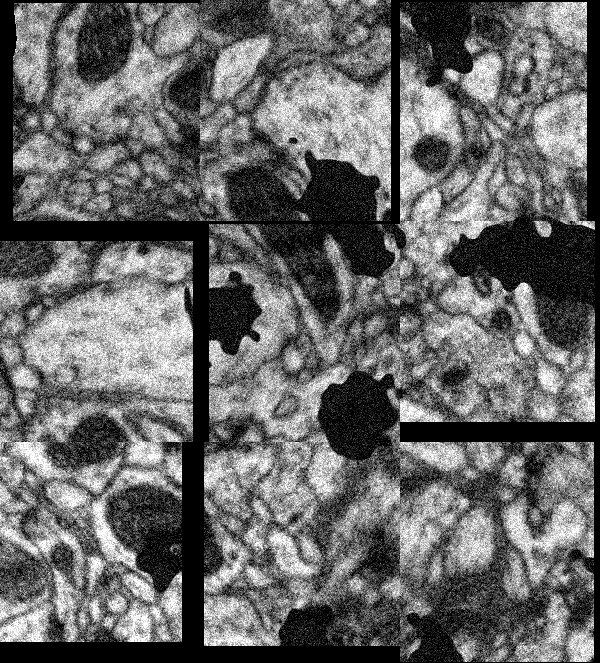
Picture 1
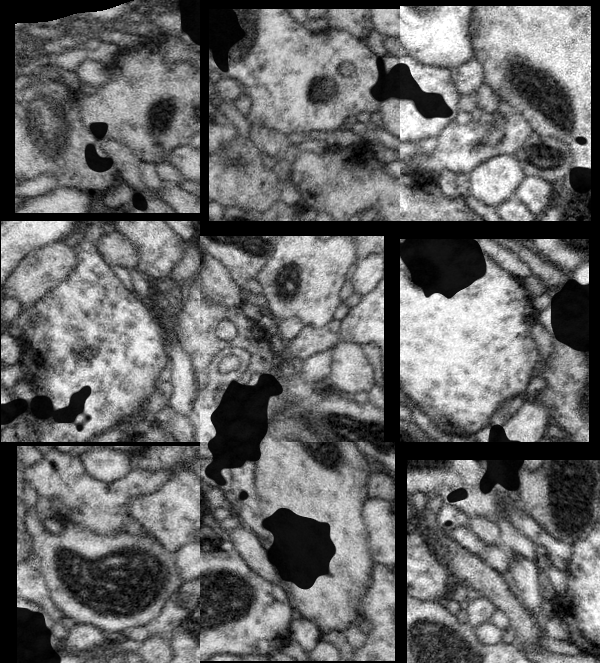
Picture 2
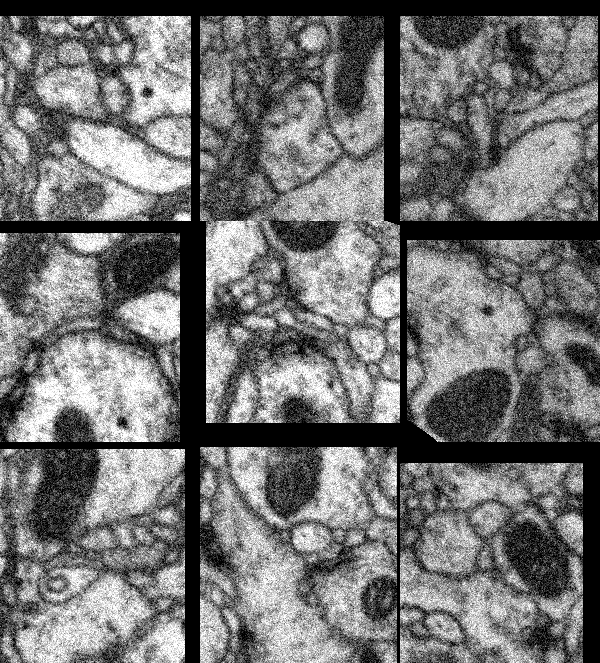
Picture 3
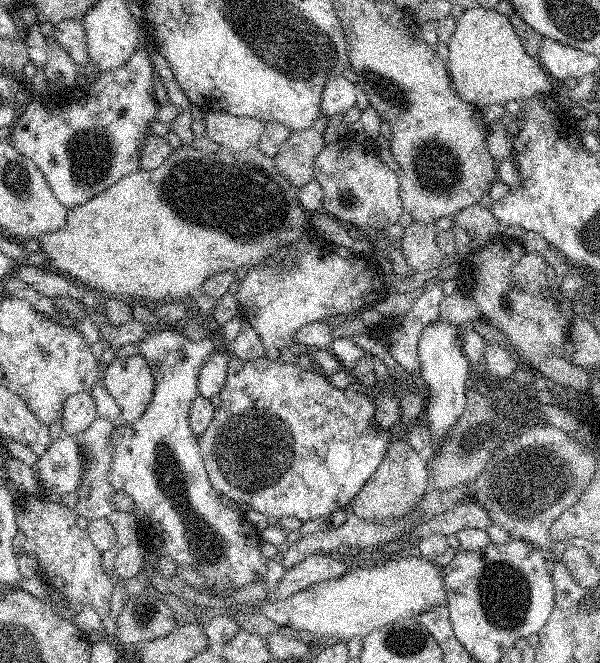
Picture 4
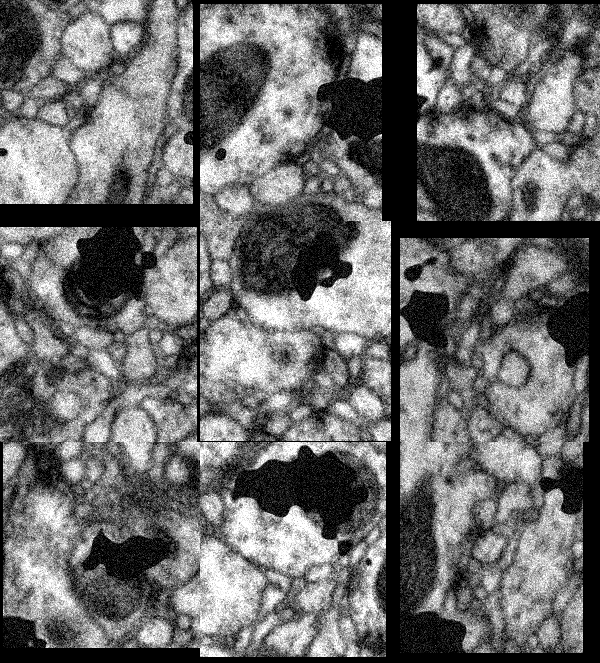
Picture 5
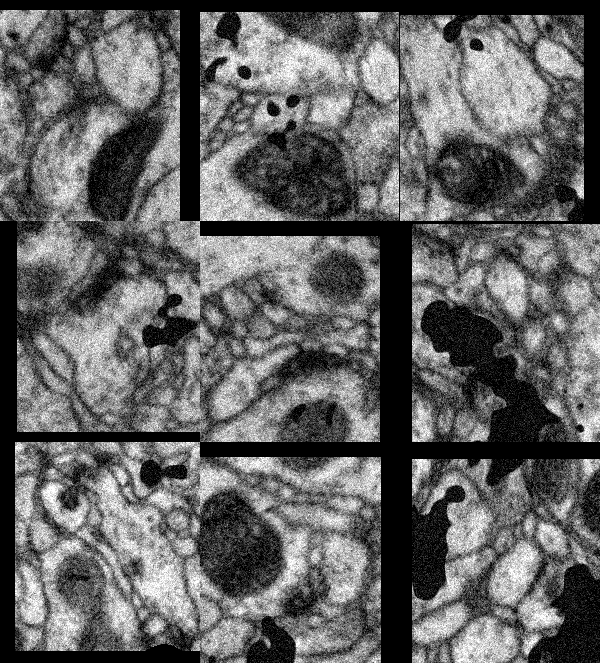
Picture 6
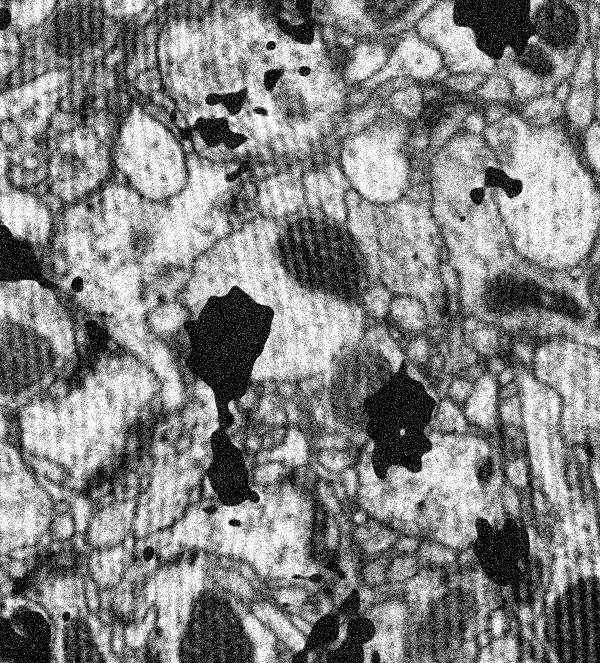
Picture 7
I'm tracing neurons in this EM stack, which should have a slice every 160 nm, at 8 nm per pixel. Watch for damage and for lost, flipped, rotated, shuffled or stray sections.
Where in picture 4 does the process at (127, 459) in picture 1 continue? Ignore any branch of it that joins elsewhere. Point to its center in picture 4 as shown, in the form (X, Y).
(79, 410)

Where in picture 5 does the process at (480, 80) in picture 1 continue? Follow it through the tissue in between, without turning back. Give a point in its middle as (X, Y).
(87, 41)

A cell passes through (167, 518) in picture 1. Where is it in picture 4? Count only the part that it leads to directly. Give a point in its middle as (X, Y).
(94, 492)

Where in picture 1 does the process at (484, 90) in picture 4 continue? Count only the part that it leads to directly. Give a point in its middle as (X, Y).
(568, 130)

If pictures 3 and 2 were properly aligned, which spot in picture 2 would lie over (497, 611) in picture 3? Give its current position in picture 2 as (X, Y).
(93, 517)

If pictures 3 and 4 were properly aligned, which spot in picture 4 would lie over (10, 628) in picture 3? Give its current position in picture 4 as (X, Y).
(352, 242)

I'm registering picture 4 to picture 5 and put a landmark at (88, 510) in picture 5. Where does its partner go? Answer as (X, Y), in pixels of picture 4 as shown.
(519, 408)

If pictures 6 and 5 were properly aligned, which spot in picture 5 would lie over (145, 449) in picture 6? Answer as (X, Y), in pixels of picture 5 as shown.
(515, 460)

